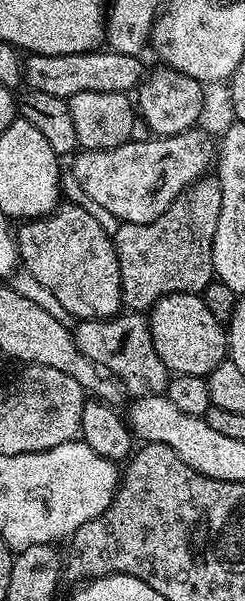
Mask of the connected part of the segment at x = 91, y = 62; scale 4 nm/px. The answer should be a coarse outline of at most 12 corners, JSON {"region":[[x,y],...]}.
{"region":[[110,48],[28,53],[26,85],[65,99],[127,94],[140,59]]}

